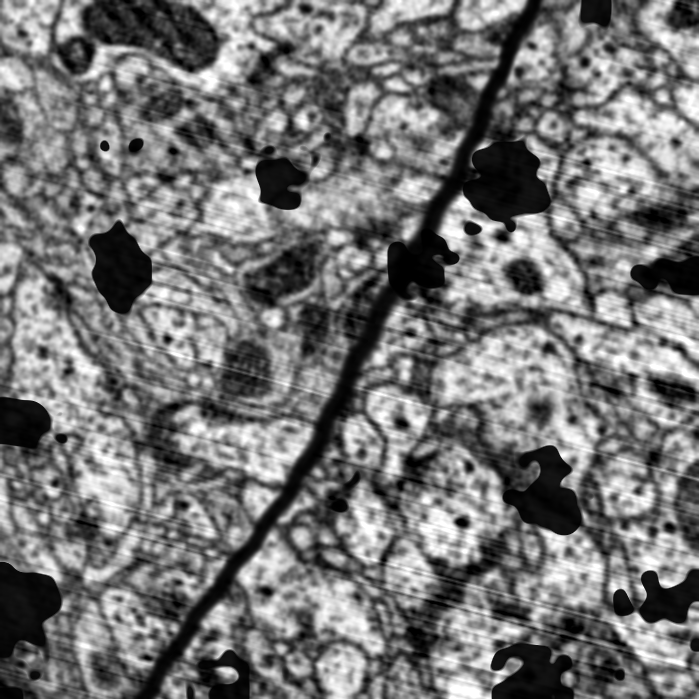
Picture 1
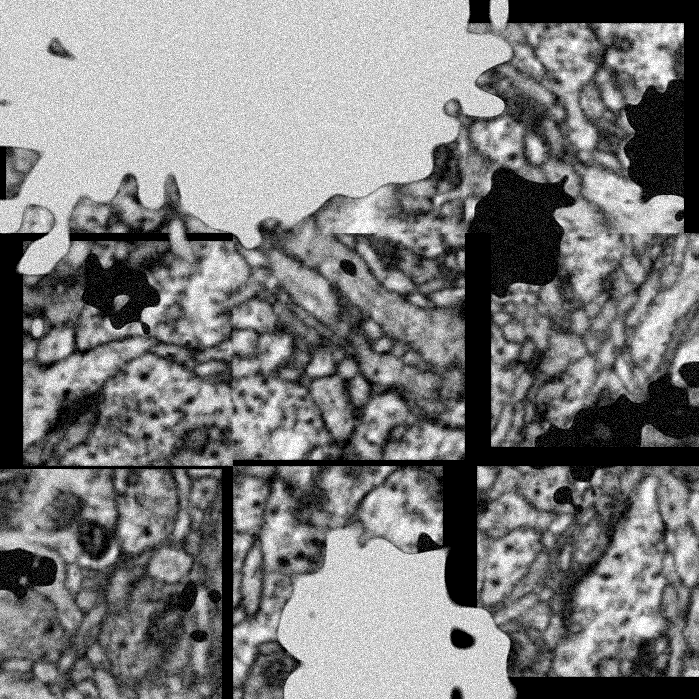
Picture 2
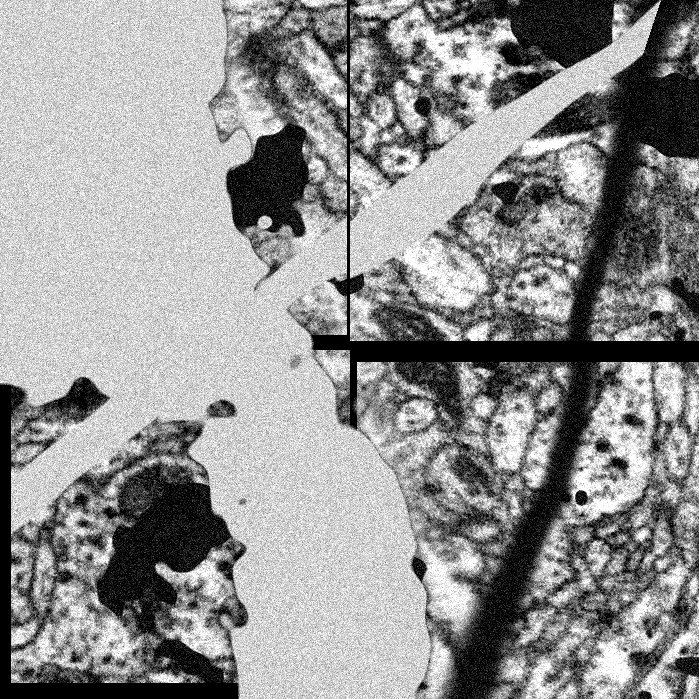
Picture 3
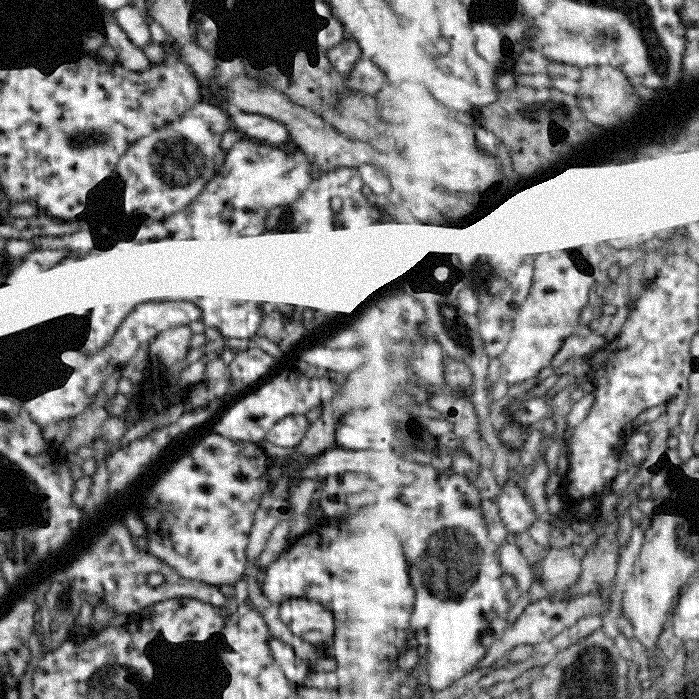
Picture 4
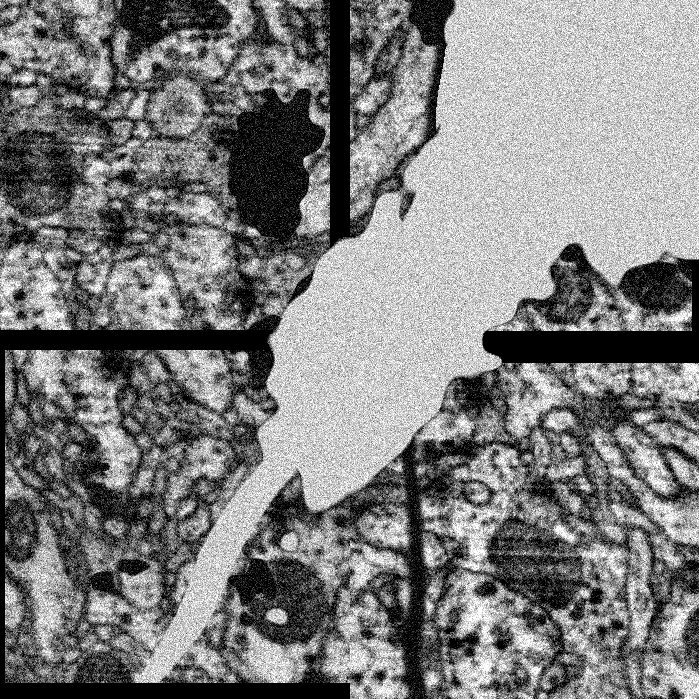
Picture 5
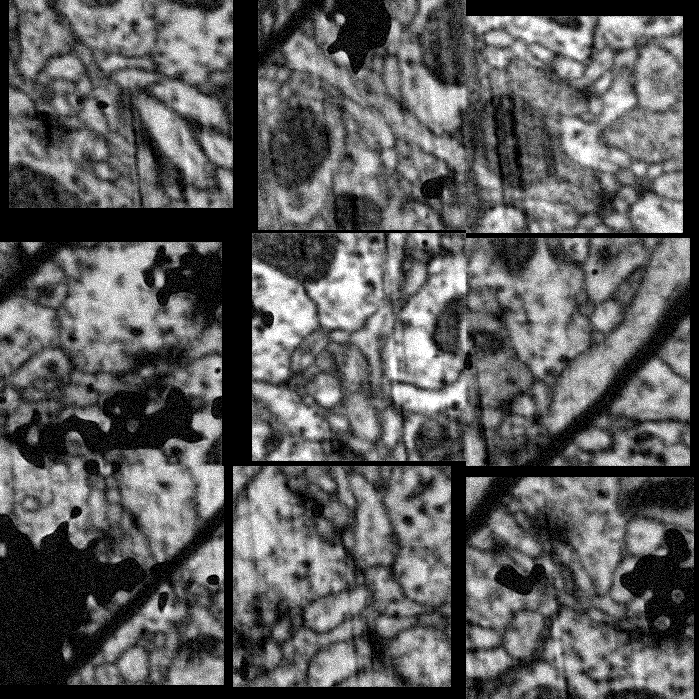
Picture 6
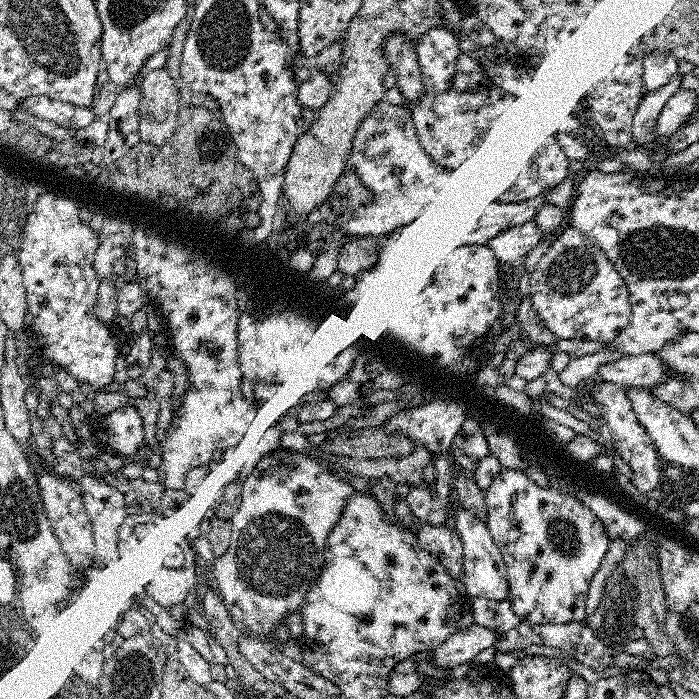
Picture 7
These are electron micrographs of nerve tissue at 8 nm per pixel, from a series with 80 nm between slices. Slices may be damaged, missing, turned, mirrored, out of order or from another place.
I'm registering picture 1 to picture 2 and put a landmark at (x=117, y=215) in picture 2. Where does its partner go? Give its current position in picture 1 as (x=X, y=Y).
(x=303, y=621)

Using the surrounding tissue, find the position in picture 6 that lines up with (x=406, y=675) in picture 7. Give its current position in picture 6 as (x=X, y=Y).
(x=291, y=623)

